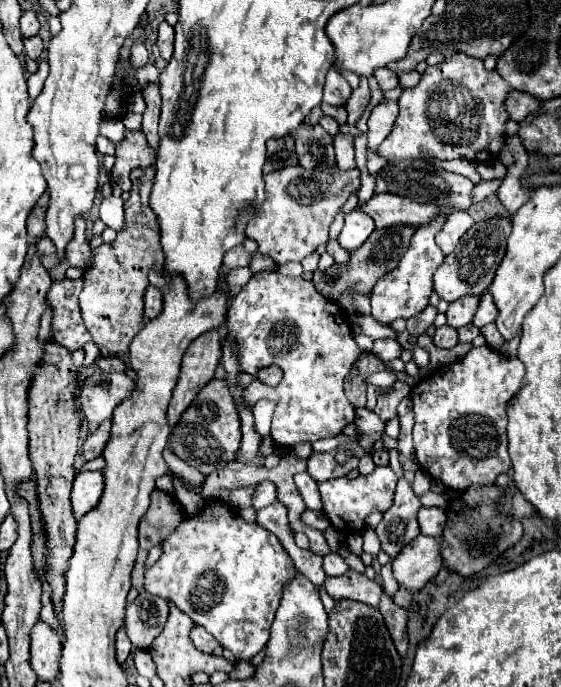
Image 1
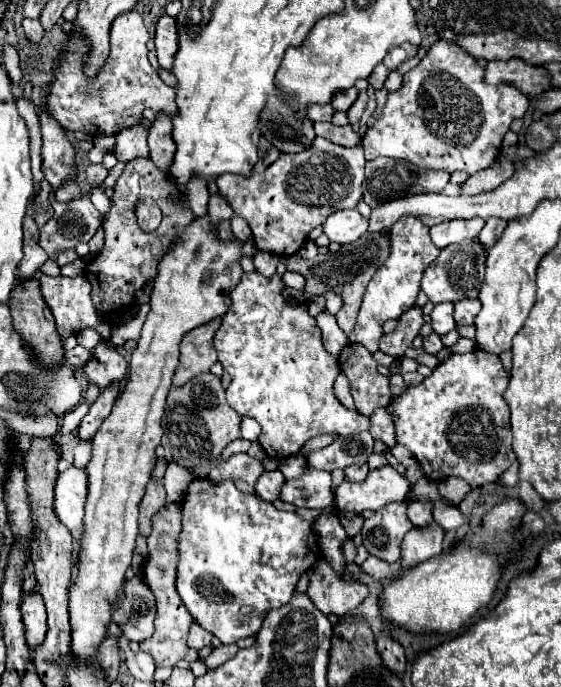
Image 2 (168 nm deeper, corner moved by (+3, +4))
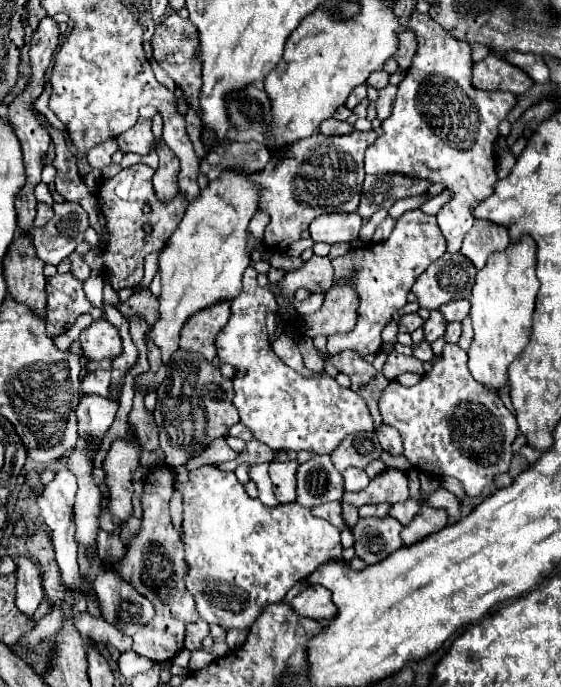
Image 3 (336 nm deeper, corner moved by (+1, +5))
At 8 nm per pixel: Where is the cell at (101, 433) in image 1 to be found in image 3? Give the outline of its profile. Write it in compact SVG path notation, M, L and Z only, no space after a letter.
M97 369L95 373L89 373L83 377L83 393L95 393L95 395L101 395L101 397L107 397L109 395L109 389L111 389L111 373L109 371L103 371L103 369Z

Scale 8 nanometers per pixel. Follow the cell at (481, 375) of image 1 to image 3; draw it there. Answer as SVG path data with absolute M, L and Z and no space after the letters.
M457 343L443 347L443 359L421 383L403 387L399 381L391 381L381 395L379 411L383 423L395 427L403 437L403 455L415 469L437 477L457 477L469 497L481 495L495 475L509 471L511 443L517 437L515 415L495 391L487 391L471 379L467 353Z

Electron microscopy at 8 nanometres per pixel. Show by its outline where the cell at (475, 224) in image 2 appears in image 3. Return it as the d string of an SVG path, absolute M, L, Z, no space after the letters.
M413 13L409 17L409 29L415 29L419 37L419 47L413 57L411 67L407 69L405 79L399 83L397 97L393 101L391 115L381 121L383 135L367 147L365 151L365 171L371 175L377 173L403 173L409 177L427 179L431 183L443 183L447 189L453 191L453 199L437 213L437 223L441 233L447 239L447 251L455 253L461 249L463 235L473 227L473 207L479 201L493 193L493 185L497 183L495 173L495 141L499 139L499 123L507 119L509 111L517 103L517 95L499 93L499 91L479 91L471 83L473 75L473 61L471 61L471 47L465 41L453 39L447 35L439 23L435 23L427 13Z

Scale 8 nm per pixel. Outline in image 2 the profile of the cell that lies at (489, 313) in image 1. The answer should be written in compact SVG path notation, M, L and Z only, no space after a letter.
M467 298L467 300L461 300L455 304L455 312L453 312L453 318L455 318L455 324L457 326L465 326L465 324L473 324L473 316L477 316L477 312L481 310L481 302L477 298Z

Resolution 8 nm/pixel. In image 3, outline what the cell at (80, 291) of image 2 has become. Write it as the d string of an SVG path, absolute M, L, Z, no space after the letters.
M67 273L67 275L55 275L47 279L47 335L49 337L57 337L61 333L65 333L67 329L71 329L71 325L77 321L77 317L89 313L91 303L85 297L83 291L83 283L79 279L75 279L75 275Z

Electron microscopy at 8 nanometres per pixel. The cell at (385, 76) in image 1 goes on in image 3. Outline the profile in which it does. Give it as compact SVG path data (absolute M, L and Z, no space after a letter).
M373 71L373 75L367 79L367 85L371 85L371 87L375 87L375 89L381 89L381 87L385 87L389 83L389 73L387 71Z

